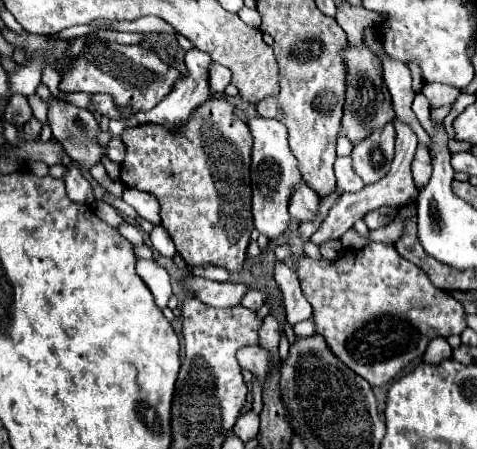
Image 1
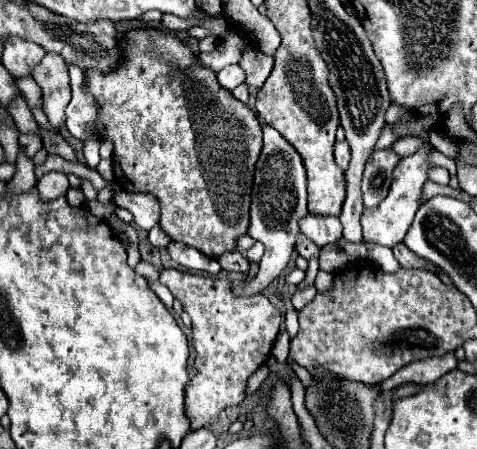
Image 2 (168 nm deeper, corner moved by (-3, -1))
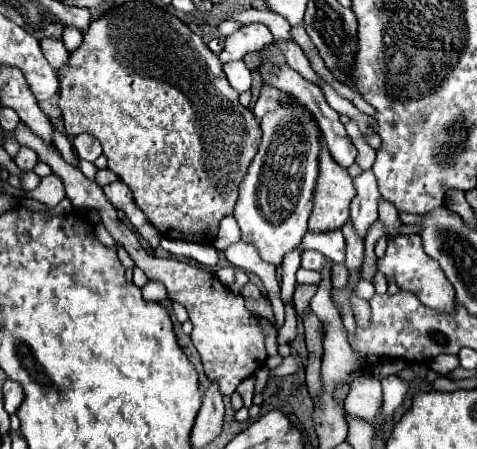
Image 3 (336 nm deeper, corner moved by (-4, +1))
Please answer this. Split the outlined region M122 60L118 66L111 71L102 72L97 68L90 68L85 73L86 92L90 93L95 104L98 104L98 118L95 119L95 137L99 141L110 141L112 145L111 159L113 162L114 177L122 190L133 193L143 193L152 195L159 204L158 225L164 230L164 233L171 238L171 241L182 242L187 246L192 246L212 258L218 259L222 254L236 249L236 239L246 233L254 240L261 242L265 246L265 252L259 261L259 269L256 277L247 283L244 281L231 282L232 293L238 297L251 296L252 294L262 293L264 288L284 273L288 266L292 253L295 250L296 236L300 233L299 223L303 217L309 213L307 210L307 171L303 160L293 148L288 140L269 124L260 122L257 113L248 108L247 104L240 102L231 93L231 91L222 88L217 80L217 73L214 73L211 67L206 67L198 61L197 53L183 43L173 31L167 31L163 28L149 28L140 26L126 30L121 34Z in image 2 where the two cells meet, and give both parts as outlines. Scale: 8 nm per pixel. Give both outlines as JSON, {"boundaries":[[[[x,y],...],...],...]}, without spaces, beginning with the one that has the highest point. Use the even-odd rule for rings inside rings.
{"boundaries":[[[[140,26],[126,30],[121,34],[122,60],[118,66],[111,71],[102,72],[97,68],[90,68],[85,73],[86,92],[90,93],[95,104],[98,104],[98,118],[95,119],[95,137],[99,141],[110,141],[112,145],[111,159],[113,162],[114,177],[122,190],[133,193],[152,195],[159,204],[158,225],[164,233],[171,238],[171,241],[182,242],[192,246],[212,258],[218,259],[222,254],[236,249],[236,239],[247,233],[250,220],[250,203],[253,179],[255,176],[255,164],[260,157],[263,147],[262,122],[254,110],[248,108],[247,104],[240,102],[231,91],[222,88],[217,80],[217,73],[211,67],[206,67],[198,61],[197,53],[183,43],[173,31],[163,28],[149,28]]],[[[262,123],[263,147],[255,164],[255,176],[251,192],[250,237],[265,246],[265,252],[259,261],[256,277],[247,283],[231,282],[232,293],[238,297],[262,293],[264,288],[284,273],[292,253],[295,250],[296,236],[300,233],[299,223],[309,213],[307,210],[307,171],[303,160],[288,140],[269,124]]]]}

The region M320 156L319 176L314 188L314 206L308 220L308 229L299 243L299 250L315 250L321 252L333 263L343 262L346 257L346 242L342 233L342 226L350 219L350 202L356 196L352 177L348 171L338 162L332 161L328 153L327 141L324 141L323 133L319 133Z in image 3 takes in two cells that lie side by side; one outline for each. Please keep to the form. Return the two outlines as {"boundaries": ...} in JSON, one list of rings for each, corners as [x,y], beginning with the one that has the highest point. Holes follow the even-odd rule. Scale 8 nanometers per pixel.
{"boundaries":[[[[319,133],[319,143],[319,176],[314,188],[314,206],[308,220],[308,229],[315,233],[326,233],[328,230],[341,229],[350,219],[350,202],[356,196],[356,190],[348,171],[338,162],[332,161],[323,133]]],[[[307,229],[298,248],[302,252],[321,252],[333,263],[343,262],[346,257],[346,242],[341,229],[328,230],[326,233],[315,233]]]]}

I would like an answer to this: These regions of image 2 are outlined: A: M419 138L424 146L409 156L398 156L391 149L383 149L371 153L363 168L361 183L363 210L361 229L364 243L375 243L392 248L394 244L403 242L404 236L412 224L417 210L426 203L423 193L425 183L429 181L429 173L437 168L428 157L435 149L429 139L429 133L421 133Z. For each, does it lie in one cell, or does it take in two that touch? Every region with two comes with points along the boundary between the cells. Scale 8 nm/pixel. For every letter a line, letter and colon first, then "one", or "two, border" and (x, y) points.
A: two, border (400, 156), (392, 170), (391, 183), (383, 200), (374, 208), (365, 209)

